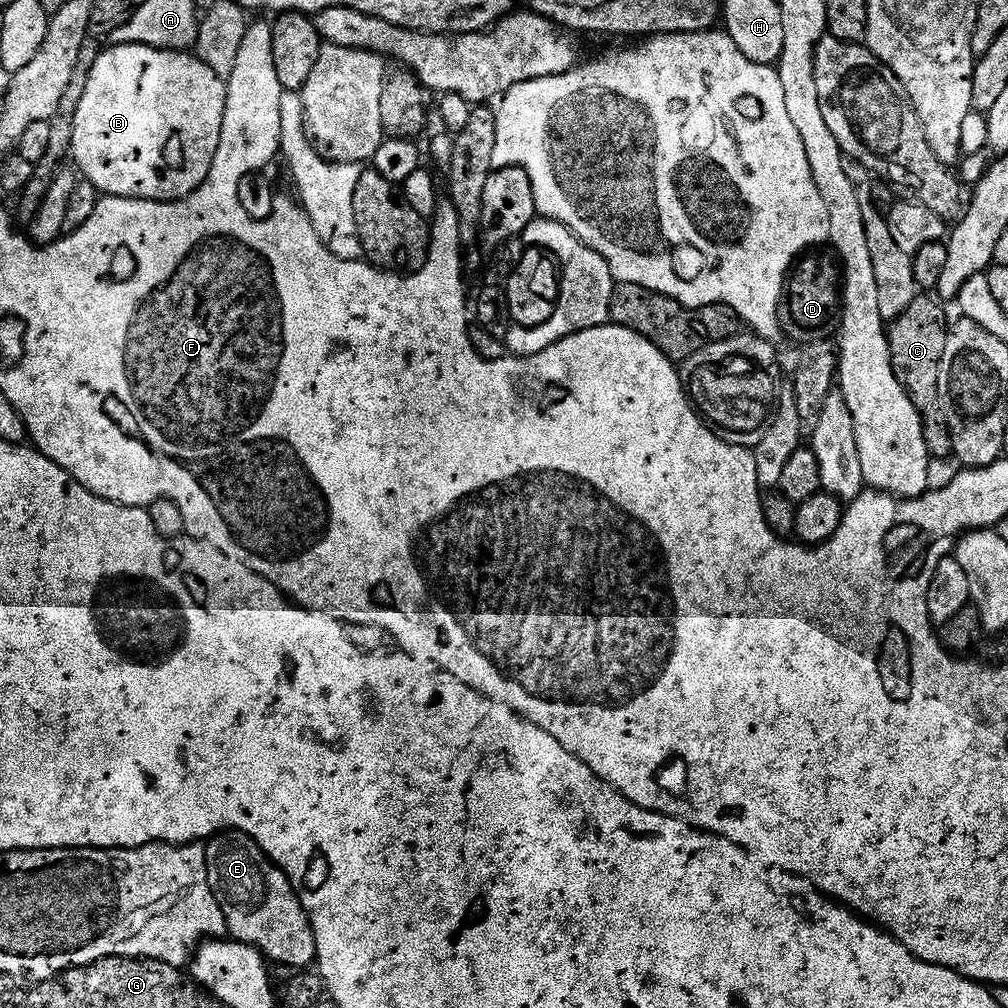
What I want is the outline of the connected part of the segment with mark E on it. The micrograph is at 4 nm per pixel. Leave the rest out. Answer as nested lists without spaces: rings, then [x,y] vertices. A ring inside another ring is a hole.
[[[238,830],[221,832],[207,841],[205,847],[206,866],[213,896],[225,915],[228,936],[233,941],[257,948],[260,955],[273,965],[285,964],[288,970],[308,970],[316,963],[316,939],[312,924],[308,920],[302,902],[296,897],[294,886],[286,874],[246,834]]]

